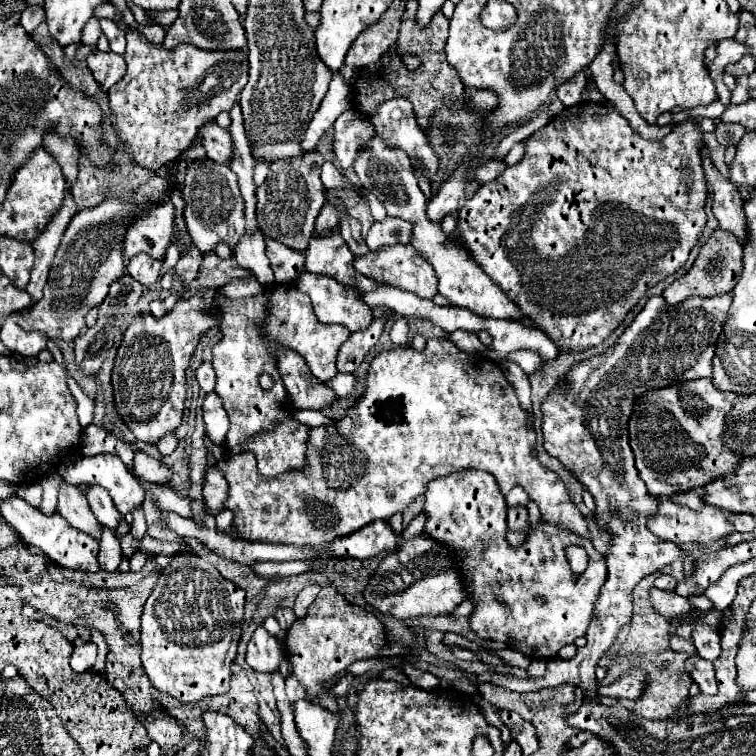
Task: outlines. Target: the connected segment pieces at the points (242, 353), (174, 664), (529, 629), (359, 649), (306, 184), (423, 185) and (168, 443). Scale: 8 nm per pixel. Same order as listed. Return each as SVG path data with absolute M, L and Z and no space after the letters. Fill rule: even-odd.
M271 285L259 297L231 301L227 297L215 299L223 315L223 339L213 347L213 369L217 373L215 393L221 397L229 413L231 427L225 439L227 455L253 451L257 455L257 469L263 477L275 477L285 471L305 469L305 447L309 427L297 423L283 407L287 397L275 361L267 353L267 341L277 341L303 355L312 374L321 382L337 375L335 359L339 347L347 341L349 329L343 325L323 325L317 321L311 301L295 285ZM267 319L267 337L259 337L255 321ZM267 373L273 379L271 389L261 389L259 377Z
M175 555L173 563L161 569L141 615L141 661L149 681L181 703L227 693L243 613L245 591L241 587L223 579L205 557Z
M457 471L431 481L423 511L427 515L423 533L457 553L455 567L465 577L465 585L469 585L475 601L469 625L477 637L501 641L525 657L553 659L561 647L587 633L597 593L607 577L605 557L595 551L589 539L541 519L521 547L511 547L505 539L505 497L495 477L485 471ZM569 545L581 545L589 555L589 565L579 579L575 579L565 557ZM497 595L505 599L507 609L497 601ZM537 597L545 599L539 601Z
M323 587L307 611L307 617L295 621L287 631L287 659L293 663L293 675L305 685L307 693L329 689L323 681L345 671L351 663L369 659L385 645L383 625L373 613L355 607L335 587Z
M307 151L301 157L271 165L269 177L261 187L257 187L257 221L263 237L271 237L293 251L305 253L309 239L313 237L317 213L325 203L323 185L319 179L321 165L323 157L319 151Z
M418 160L414 165L415 176L418 180L419 187L425 194L427 201L431 199L431 184L430 181L423 175L423 173L419 170L420 161Z
M169 433L167 437L163 437L161 443L157 445L157 449L159 449L161 455L171 455L175 451L175 447L177 447L177 437L173 433Z

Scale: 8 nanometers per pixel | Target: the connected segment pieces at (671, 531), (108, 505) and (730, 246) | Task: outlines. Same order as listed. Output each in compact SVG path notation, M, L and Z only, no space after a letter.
M665 499L661 501L659 513L655 517L649 519L649 529L651 533L655 533L657 537L671 541L675 545L685 545L685 543L697 543L697 545L709 545L721 537L731 535L735 529L729 523L729 513L717 509L717 507L701 507L701 509L689 509L683 505L675 505L673 501Z
M93 487L93 489L89 489L85 493L85 497L89 501L91 511L99 519L99 523L101 525L109 525L109 529L113 529L113 533L117 533L117 527L119 527L123 517L117 513L109 493L105 493L105 489L101 489L101 487Z
M717 229L711 233L707 243L701 247L699 257L693 263L693 267L689 269L689 273L685 273L681 279L673 281L665 289L663 299L667 301L667 305L675 307L681 301L685 301L687 297L713 297L713 295L731 293L739 279L741 279L741 245L731 233Z

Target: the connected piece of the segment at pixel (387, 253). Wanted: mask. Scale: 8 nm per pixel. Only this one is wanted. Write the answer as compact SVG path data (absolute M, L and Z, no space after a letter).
M391 245L377 253L371 251L365 257L355 259L355 269L365 277L375 279L379 285L391 285L411 291L421 299L433 299L438 293L438 280L433 267L425 261L425 257L421 257L421 253L413 249L413 245Z

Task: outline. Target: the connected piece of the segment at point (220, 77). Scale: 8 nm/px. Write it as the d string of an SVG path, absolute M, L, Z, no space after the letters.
M135 29L127 31L125 61L125 77L107 93L111 107L111 125L115 127L119 141L127 145L131 161L153 171L177 159L197 137L197 129L201 129L205 121L213 121L221 111L229 111L235 105L249 75L245 51L203 51L195 49L193 45L177 45L175 51L165 51L163 45L149 43Z

